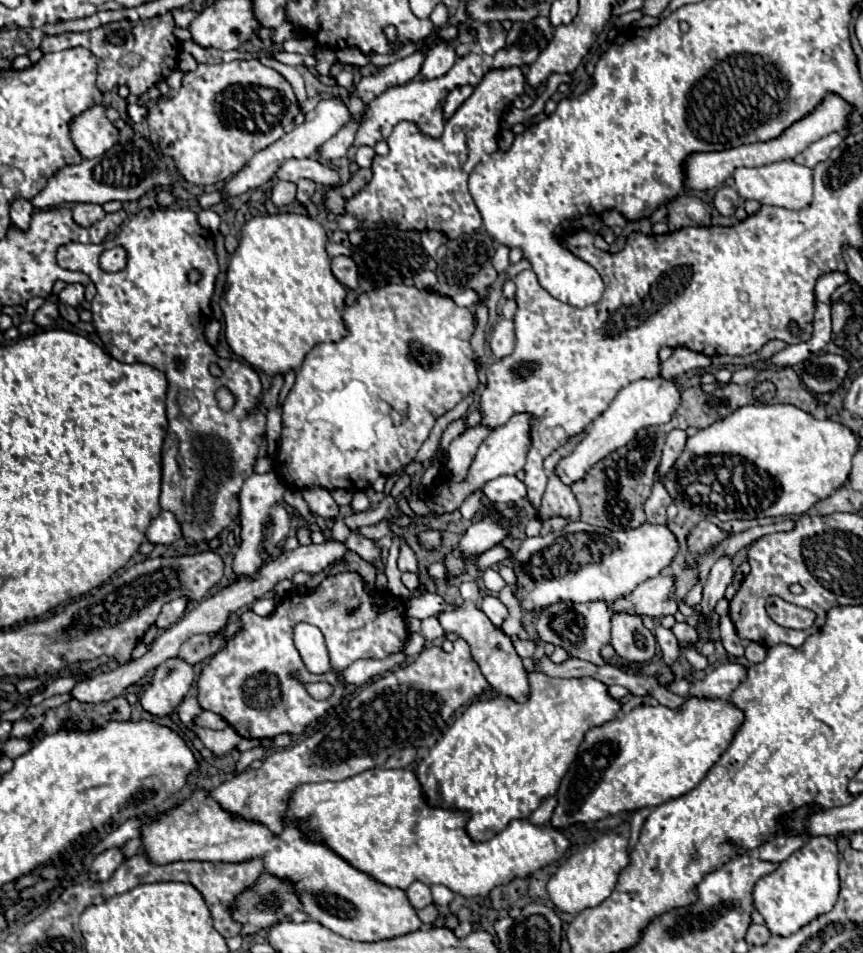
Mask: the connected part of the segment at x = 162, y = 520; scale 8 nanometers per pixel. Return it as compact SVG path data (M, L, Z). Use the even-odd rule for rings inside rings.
M162 510L158 518L152 520L152 524L146 530L146 538L152 544L172 544L174 540L182 538L182 528L176 520L176 516L168 510Z

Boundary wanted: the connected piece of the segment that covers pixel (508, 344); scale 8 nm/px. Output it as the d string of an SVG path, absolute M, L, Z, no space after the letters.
M500 320L490 334L490 348L496 358L504 358L514 350L514 324Z

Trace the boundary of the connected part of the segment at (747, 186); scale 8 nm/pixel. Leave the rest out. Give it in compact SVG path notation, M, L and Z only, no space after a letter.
M780 160L756 168L738 168L734 172L734 182L744 200L758 200L760 204L782 206L788 210L802 210L812 202L812 170L792 160Z

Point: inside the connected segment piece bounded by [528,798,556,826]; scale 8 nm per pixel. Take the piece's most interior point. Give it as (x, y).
(541, 817)

